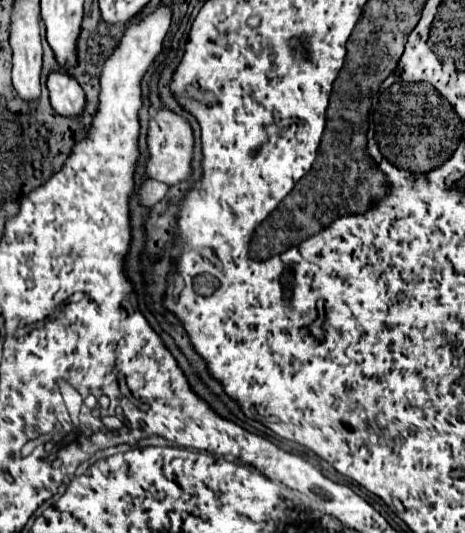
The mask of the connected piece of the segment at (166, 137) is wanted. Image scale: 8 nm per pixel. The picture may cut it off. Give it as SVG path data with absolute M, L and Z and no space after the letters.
M158 110L156 116L150 118L148 132L146 132L146 146L148 146L148 162L146 162L146 176L164 184L178 184L190 176L190 160L192 160L192 146L194 136L190 124L168 110Z

